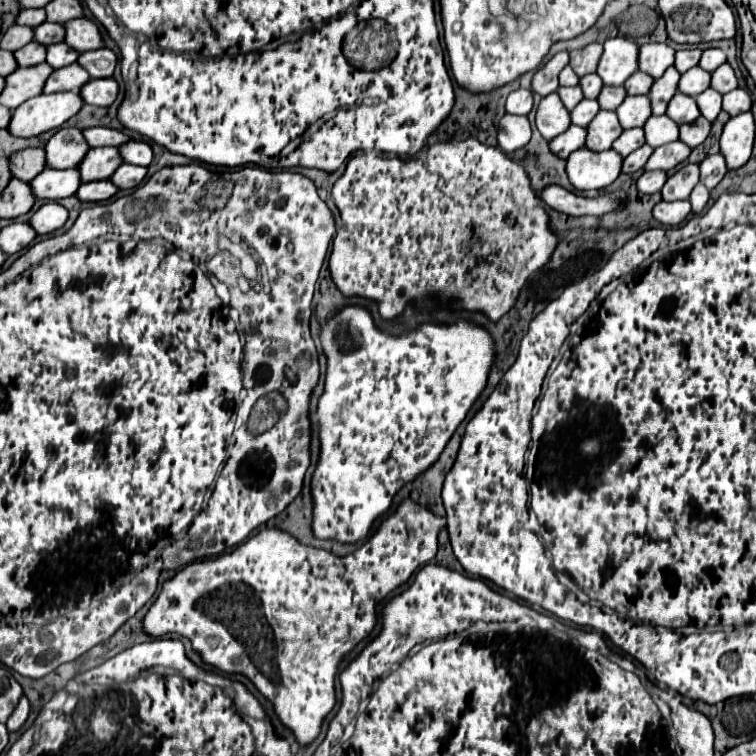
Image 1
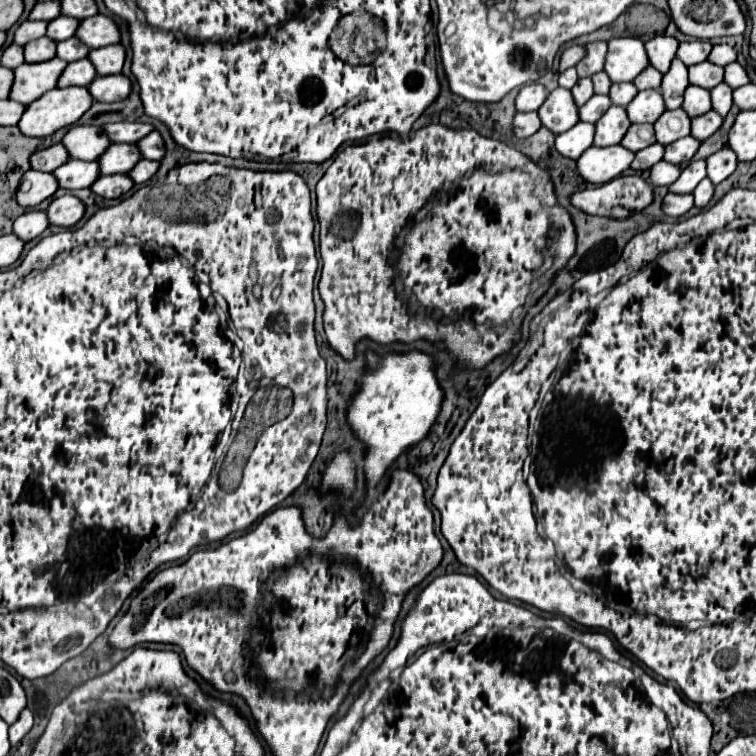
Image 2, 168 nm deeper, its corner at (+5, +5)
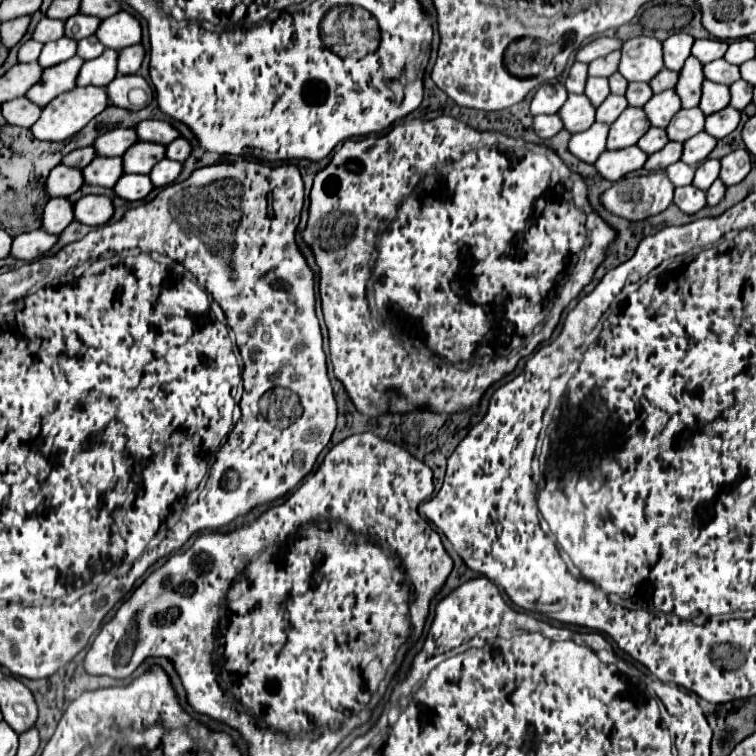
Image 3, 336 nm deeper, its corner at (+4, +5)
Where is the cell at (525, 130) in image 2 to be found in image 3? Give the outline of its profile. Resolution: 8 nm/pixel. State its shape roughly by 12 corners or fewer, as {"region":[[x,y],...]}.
{"region":[[558,114],[534,116],[532,130],[540,138],[552,138],[562,130]]}

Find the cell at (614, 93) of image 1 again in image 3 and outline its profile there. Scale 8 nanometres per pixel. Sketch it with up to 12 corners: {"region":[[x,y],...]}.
{"region":[[646,82],[628,84],[628,106],[642,106],[650,100],[652,90]]}

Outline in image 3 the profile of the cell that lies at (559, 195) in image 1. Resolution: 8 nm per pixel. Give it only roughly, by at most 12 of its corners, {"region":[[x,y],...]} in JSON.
{"region":[[666,174],[626,176],[600,204],[626,220],[666,210],[674,186]]}

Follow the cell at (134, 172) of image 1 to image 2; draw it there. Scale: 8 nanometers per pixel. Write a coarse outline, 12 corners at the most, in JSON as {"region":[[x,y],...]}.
{"region":[[141,160],[129,176],[145,184],[159,170],[159,162]]}

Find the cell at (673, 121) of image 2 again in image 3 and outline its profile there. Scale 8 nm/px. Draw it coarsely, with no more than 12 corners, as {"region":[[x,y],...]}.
{"region":[[700,108],[680,110],[668,124],[666,134],[684,142],[704,130]]}

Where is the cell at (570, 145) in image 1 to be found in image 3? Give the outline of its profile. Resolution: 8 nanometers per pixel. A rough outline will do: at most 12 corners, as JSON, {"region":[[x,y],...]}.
{"region":[[608,124],[572,134],[568,150],[594,164],[606,150]]}

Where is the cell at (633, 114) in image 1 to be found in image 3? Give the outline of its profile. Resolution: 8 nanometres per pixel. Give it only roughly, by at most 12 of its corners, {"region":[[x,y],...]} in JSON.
{"region":[[674,90],[654,94],[642,106],[652,126],[666,128],[680,110]]}

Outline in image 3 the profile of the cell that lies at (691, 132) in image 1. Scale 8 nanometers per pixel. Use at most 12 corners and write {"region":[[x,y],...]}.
{"region":[[728,106],[706,116],[704,130],[720,140],[736,130],[740,112]]}

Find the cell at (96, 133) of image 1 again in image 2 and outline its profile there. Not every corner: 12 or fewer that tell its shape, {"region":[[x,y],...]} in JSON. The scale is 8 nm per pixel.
{"region":[[141,122],[105,124],[113,142],[139,142],[155,130]]}

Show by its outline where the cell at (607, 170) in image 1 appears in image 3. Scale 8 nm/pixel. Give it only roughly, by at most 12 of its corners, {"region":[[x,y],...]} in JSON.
{"region":[[638,146],[602,152],[594,166],[610,182],[640,170]]}

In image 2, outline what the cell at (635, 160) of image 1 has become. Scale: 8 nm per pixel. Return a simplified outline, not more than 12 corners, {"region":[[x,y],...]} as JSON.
{"region":[[651,144],[635,154],[633,170],[651,170],[665,146]]}

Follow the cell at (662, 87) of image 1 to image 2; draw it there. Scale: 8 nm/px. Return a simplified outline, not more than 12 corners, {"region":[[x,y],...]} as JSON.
{"region":[[673,60],[663,76],[667,110],[681,108],[689,86],[687,66]]}

